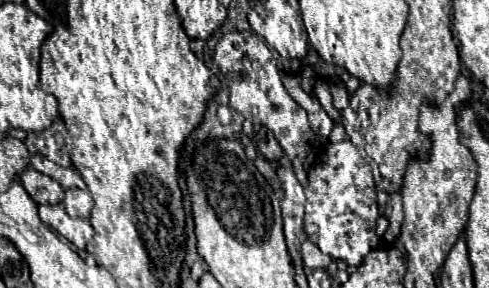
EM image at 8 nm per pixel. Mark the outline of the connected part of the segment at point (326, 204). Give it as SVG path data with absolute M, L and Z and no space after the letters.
M352 141L330 143L320 163L308 173L304 231L322 253L342 259L348 265L360 265L364 255L378 247L376 185L370 163Z

